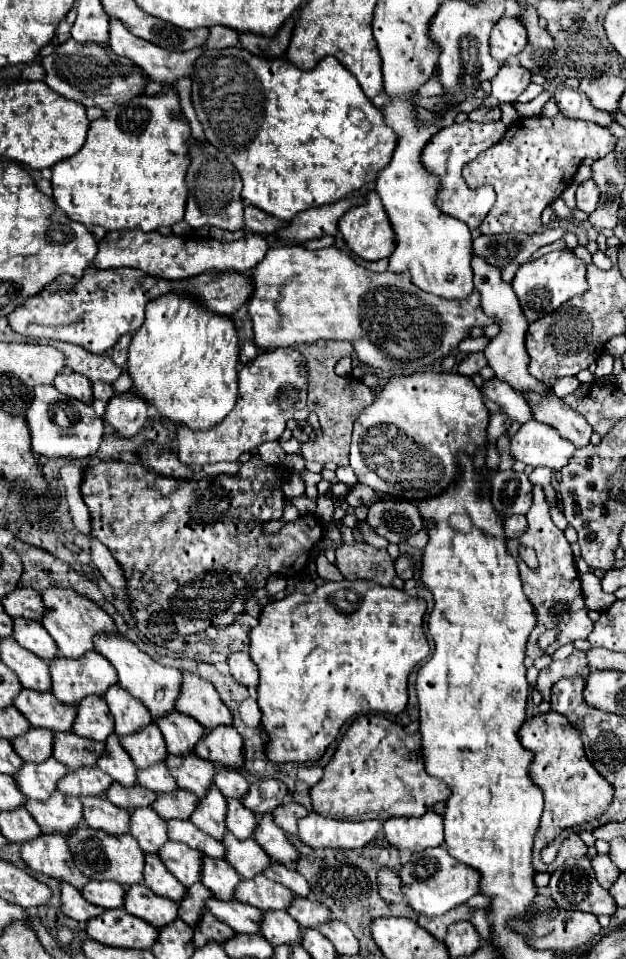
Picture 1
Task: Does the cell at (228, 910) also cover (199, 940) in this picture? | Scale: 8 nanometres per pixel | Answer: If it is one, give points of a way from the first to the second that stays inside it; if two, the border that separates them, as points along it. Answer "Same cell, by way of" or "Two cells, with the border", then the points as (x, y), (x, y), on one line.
Two cells, with the border (207, 908), (208, 911), (212, 913), (214, 917), (217, 917), (220, 921), (223, 921), (226, 925), (229, 925), (235, 931), (235, 934)

